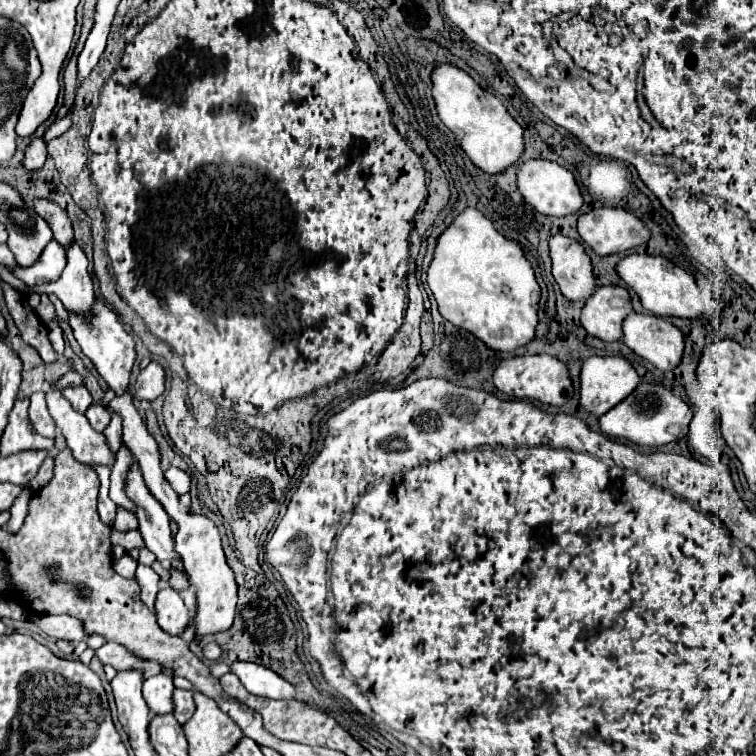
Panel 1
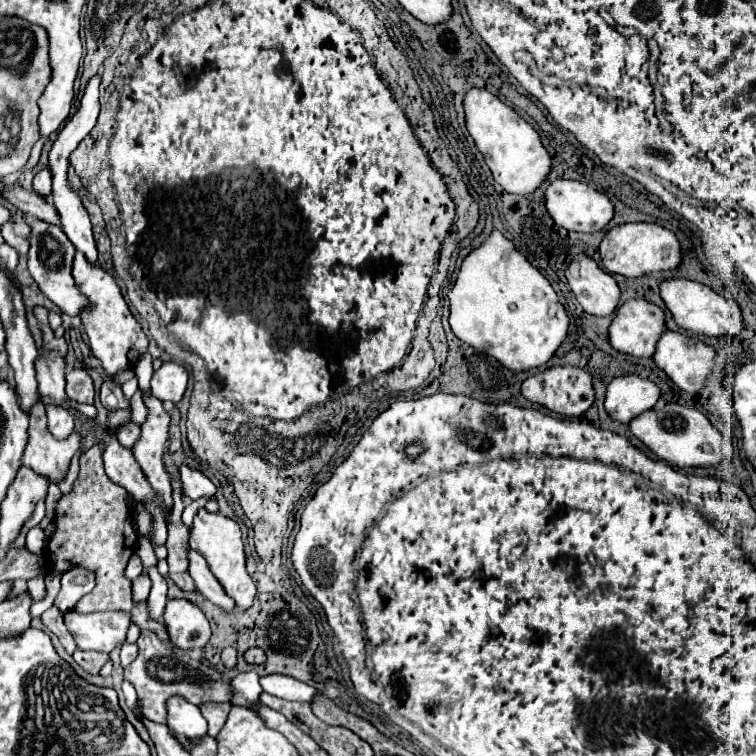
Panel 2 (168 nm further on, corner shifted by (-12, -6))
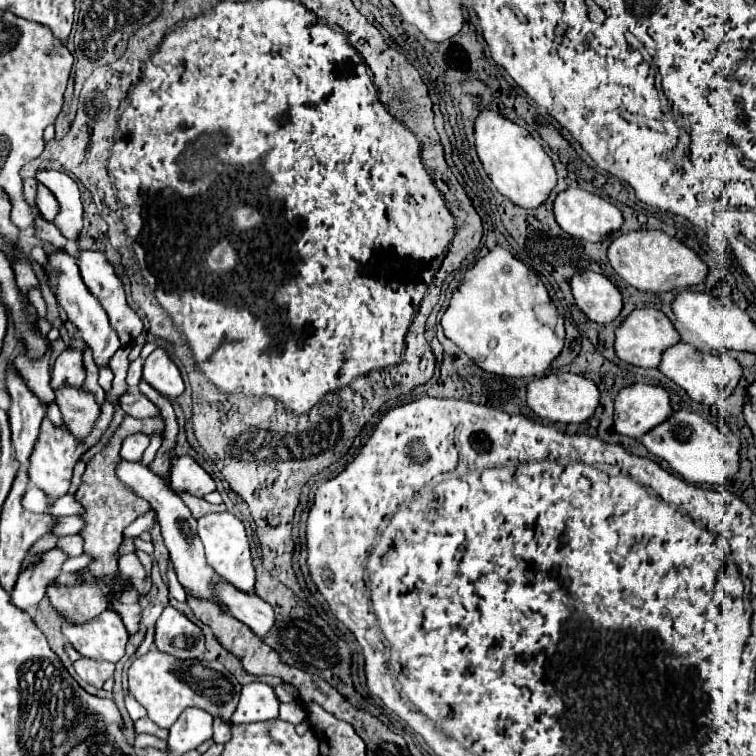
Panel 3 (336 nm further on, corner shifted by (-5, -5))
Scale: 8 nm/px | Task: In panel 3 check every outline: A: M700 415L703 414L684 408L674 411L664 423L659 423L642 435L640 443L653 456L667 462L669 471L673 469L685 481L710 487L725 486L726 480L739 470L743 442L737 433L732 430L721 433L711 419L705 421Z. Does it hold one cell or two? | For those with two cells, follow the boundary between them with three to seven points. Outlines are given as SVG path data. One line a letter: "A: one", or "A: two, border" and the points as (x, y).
A: one

